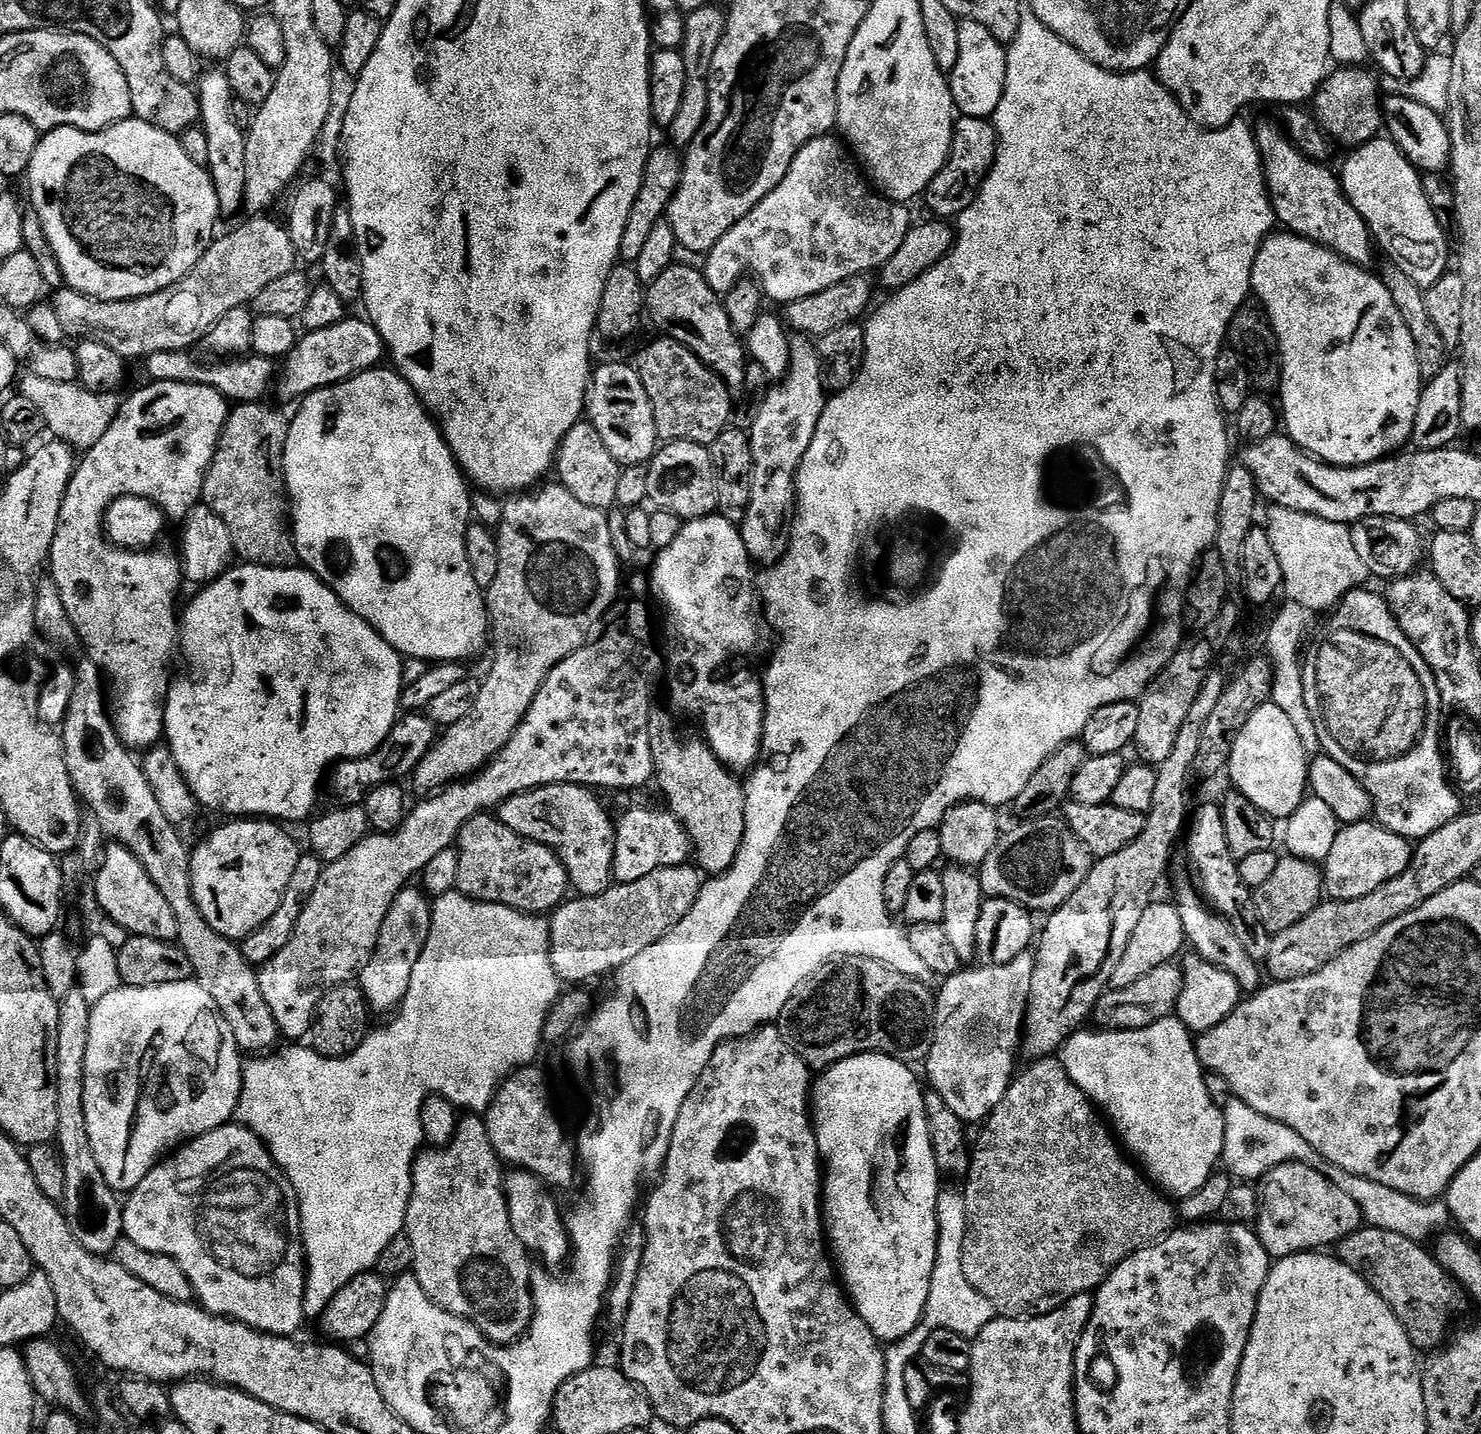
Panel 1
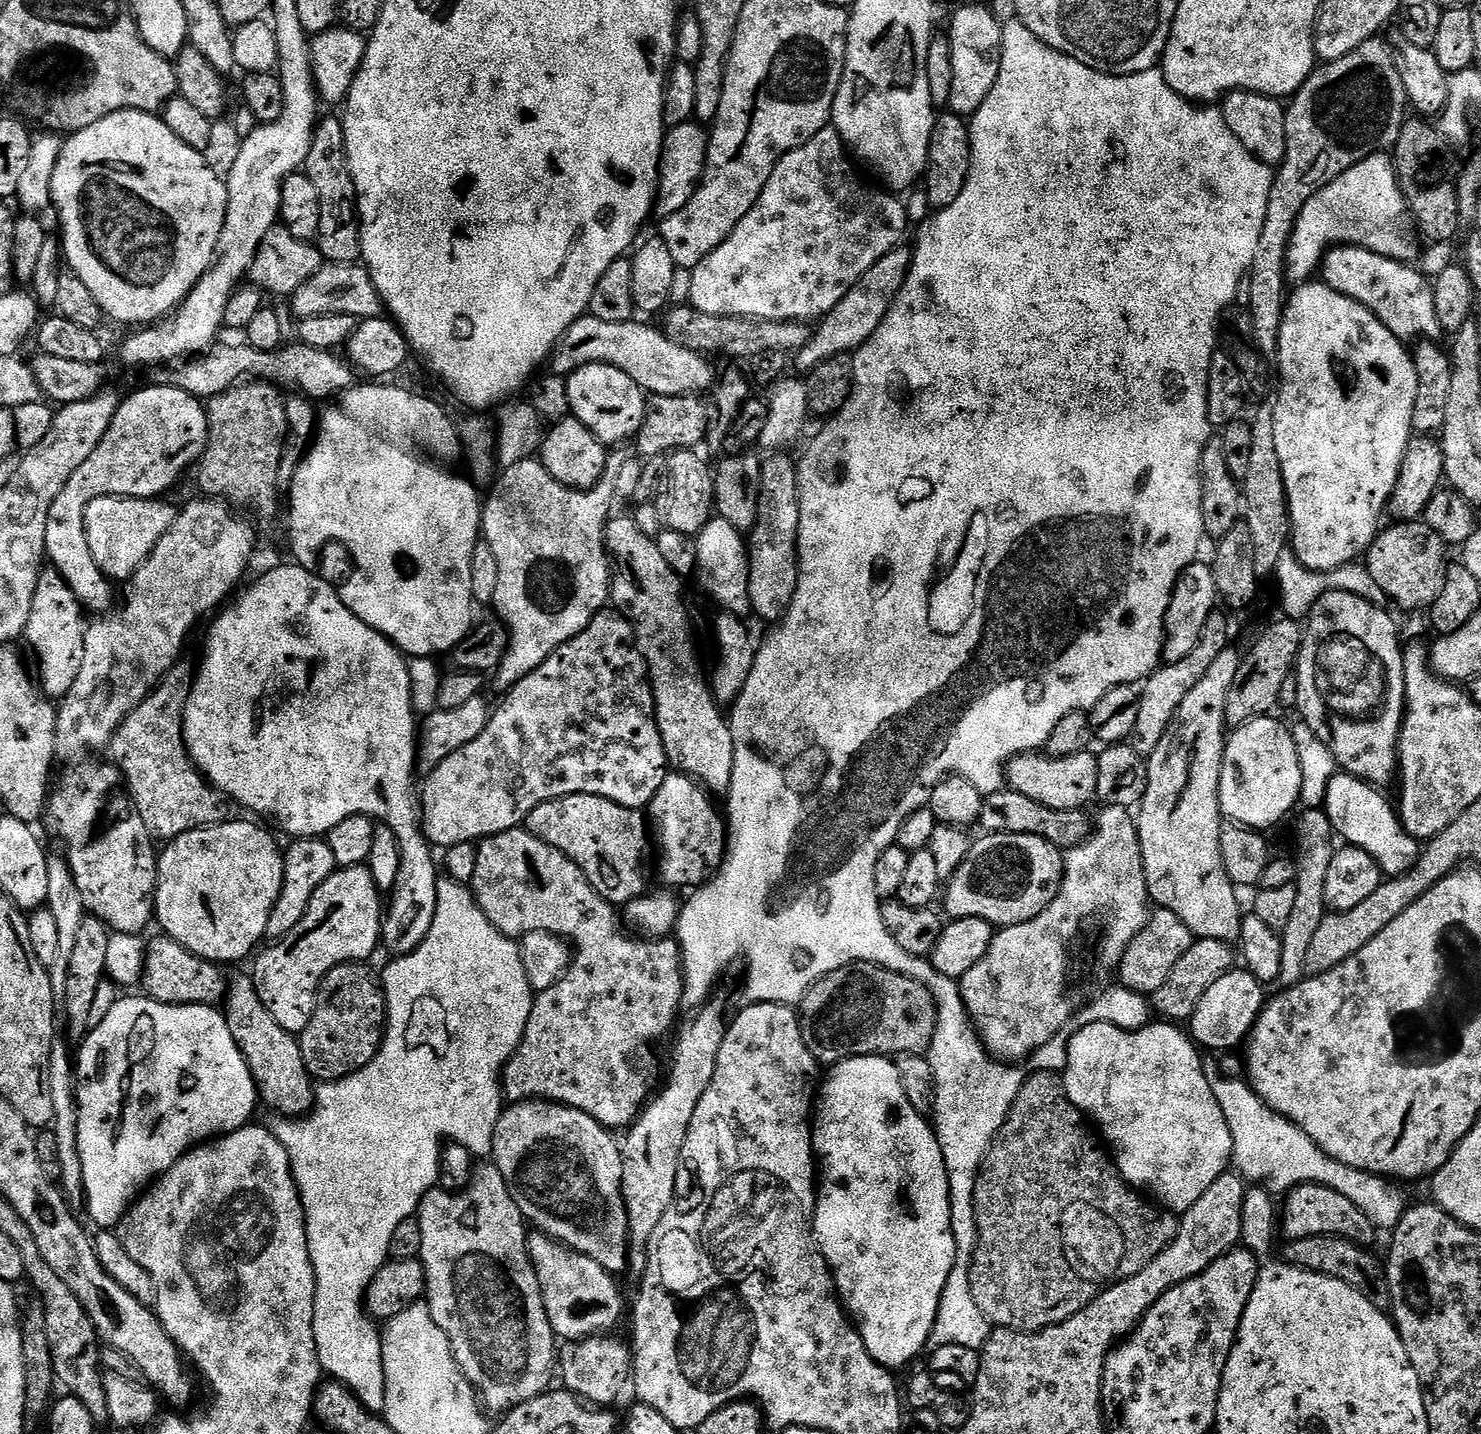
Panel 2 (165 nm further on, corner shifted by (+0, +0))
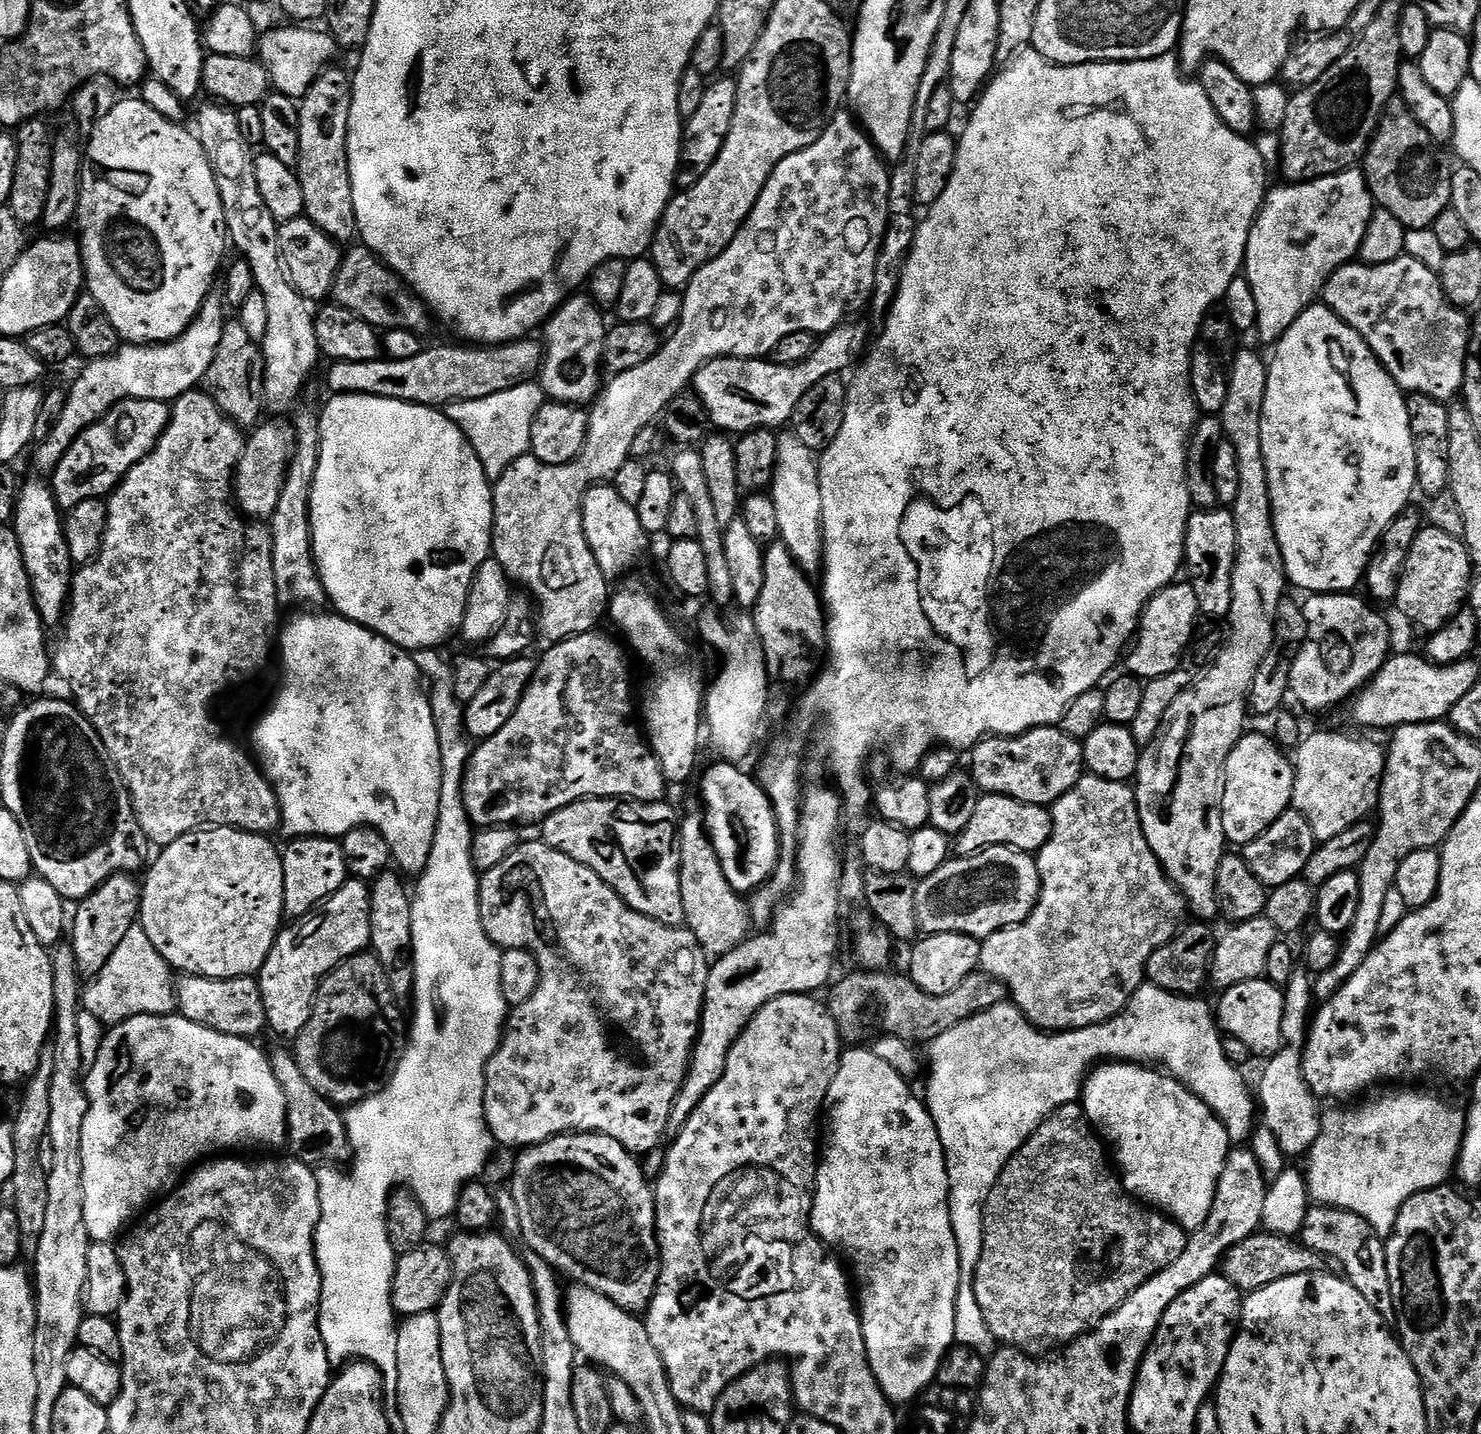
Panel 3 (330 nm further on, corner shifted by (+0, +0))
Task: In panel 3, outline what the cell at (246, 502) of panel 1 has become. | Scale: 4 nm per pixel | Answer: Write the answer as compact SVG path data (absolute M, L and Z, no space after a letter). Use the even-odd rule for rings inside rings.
M232 318L222 330L222 342L218 342L218 354L210 362L202 381L203 391L214 400L218 407L241 426L256 426L261 423L260 411L266 408L264 398L264 353L261 345L246 334L239 318Z

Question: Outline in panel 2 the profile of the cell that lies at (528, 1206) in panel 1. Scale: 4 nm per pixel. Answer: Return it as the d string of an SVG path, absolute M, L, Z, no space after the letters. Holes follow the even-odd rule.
M537 1231L529 1235L528 1257L538 1274L546 1318L550 1318L552 1331L561 1341L585 1340L611 1333L623 1316L625 1319L624 1296L616 1285L617 1277L598 1266L594 1258L586 1258L586 1254L575 1252Z

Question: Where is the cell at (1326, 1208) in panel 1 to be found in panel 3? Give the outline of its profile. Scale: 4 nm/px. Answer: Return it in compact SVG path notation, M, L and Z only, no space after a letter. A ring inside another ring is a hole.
M1312 1206L1306 1214L1306 1222L1302 1222L1298 1239L1310 1250L1319 1252L1321 1257L1333 1256L1344 1267L1343 1275L1352 1283L1354 1290L1358 1290L1358 1294L1362 1294L1362 1298L1366 1298L1380 1316L1395 1317L1394 1294L1390 1294L1390 1274L1384 1253L1386 1244L1366 1218L1350 1210Z

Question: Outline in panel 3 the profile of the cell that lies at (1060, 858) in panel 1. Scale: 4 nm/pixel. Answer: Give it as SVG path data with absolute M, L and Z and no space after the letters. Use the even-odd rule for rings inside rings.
M983 848L973 856L949 858L934 874L919 881L914 914L924 936L966 934L982 942L998 930L1021 924L1036 908L1039 897L1035 855L1016 848Z

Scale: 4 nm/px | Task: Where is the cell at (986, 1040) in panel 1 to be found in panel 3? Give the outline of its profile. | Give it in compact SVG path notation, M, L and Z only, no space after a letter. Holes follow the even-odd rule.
M1085 774L1062 798L1051 805L1052 833L1036 856L1036 865L1040 875L1040 897L1036 908L1021 922L1012 928L998 930L990 934L982 941L980 946L980 968L987 976L993 976L998 982L1002 982L1010 997L1011 1003L1025 1016L1036 1028L1045 1032L1073 1032L1076 1028L1085 1028L1101 1024L1114 1019L1119 1012L1132 1000L1132 996L1145 983L1150 954L1158 950L1158 946L1166 946L1176 937L1185 923L1186 905L1180 897L1180 891L1164 873L1164 867L1158 862L1158 858L1150 850L1146 838L1142 834L1142 826L1138 818L1138 806L1136 805L1136 793L1125 782L1110 782L1106 778L1098 778L1091 774Z

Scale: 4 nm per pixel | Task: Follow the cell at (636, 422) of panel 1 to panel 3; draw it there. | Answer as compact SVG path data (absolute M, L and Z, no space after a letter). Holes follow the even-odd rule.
M573 294L548 317L543 325L543 343L546 345L544 363L538 383L549 401L558 404L588 406L595 401L602 388L602 357L606 323L601 309L587 294Z

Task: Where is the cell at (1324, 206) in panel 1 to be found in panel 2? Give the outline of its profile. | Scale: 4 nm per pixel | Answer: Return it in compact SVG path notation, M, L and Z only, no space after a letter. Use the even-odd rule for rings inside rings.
M1355 244L1333 246L1322 257L1323 283L1329 284L1338 294L1346 294L1354 302L1366 306L1402 342L1436 338L1441 335L1438 314L1434 310L1434 294L1429 277L1415 272L1408 262L1391 260Z

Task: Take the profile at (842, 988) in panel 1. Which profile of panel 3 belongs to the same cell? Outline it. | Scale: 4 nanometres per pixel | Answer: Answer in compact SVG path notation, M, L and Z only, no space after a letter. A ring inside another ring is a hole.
M888 970L855 971L840 981L837 979L826 999L828 1013L834 1018L840 1039L848 1046L864 1046L882 1036L897 1036L909 1042L931 1042L946 1034L946 1030L954 1030L958 1022L966 1022L966 1018L1006 1000L1004 984L987 976L983 970L972 972L970 978L950 994L937 996L926 994L907 974L891 976Z

